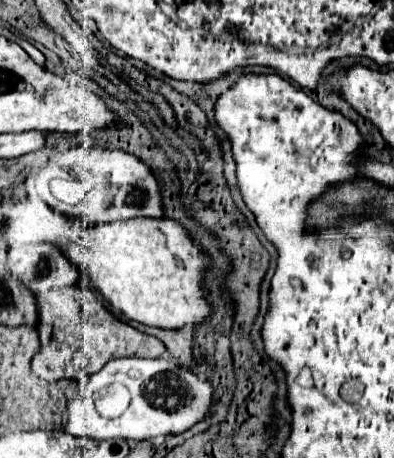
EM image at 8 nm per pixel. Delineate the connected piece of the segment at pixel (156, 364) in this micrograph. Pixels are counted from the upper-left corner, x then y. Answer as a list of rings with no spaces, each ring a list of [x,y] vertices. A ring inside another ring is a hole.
[[[114,359],[106,363],[106,367],[98,373],[72,373],[70,377],[62,379],[73,382],[74,393],[67,394],[67,386],[64,387],[66,399],[68,399],[64,411],[64,425],[62,429],[75,437],[90,437],[90,439],[136,439],[144,441],[158,435],[180,435],[194,427],[196,423],[208,419],[214,415],[214,387],[208,381],[202,381],[196,377],[190,369],[180,367],[176,361],[166,359]],[[92,395],[98,395],[98,409],[92,399]]]

